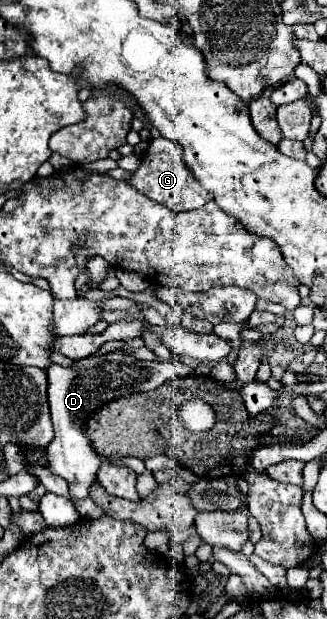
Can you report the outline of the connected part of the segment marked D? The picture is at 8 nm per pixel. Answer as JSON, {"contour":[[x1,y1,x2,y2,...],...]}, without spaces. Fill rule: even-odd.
{"contour":[[113,351,107,355,93,353,91,357,77,359,73,365,63,367,51,363,47,369,49,377,49,407,51,407,51,421,55,429,55,439,47,447,47,469,53,475,59,475,69,481,71,497,83,499,89,495,89,487,95,481,97,469,101,465,101,455,93,449,87,437,87,421,89,417,101,409,103,405,111,403,113,399,153,391,163,385,167,379,173,377,187,377,193,373,193,367,175,361,139,361,135,355]]}

